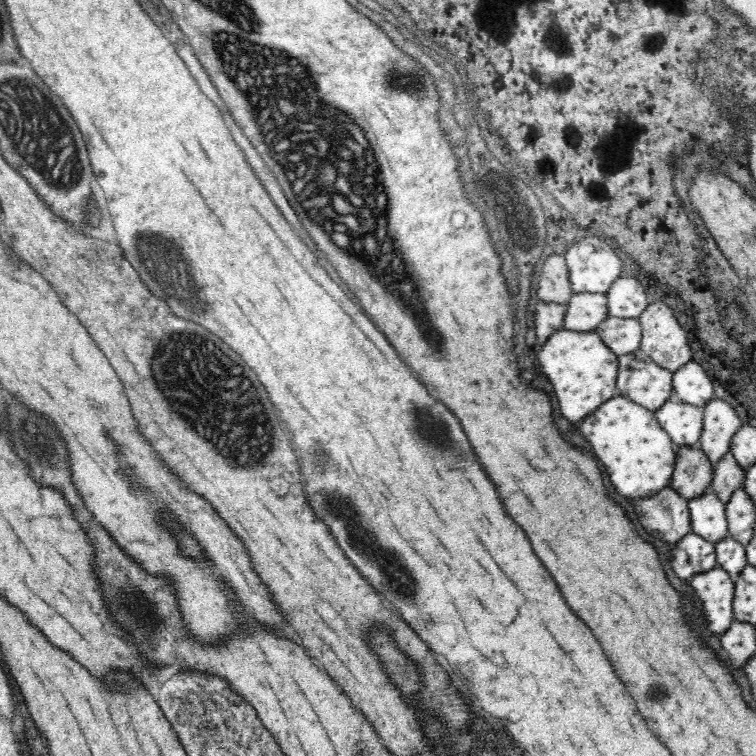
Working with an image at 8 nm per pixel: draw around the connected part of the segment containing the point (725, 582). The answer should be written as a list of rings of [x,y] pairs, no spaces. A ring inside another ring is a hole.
[[[716,567],[698,576],[692,576],[689,580],[704,604],[708,628],[712,632],[724,634],[735,621],[735,584],[732,576],[722,567]]]

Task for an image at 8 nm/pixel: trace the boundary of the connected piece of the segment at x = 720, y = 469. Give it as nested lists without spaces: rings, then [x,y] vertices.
[[[730,452],[718,463],[713,464],[714,475],[711,491],[713,491],[723,504],[728,504],[734,492],[744,488],[746,468],[737,463]]]

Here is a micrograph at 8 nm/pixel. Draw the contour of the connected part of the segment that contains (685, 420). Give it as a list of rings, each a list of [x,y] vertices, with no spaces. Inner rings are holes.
[[[672,398],[654,411],[654,415],[676,448],[698,447],[703,426],[703,408]]]

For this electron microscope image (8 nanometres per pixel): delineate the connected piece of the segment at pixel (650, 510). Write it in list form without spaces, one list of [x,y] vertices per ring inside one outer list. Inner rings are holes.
[[[670,487],[658,493],[636,504],[636,516],[652,536],[674,546],[692,533],[689,501]]]

